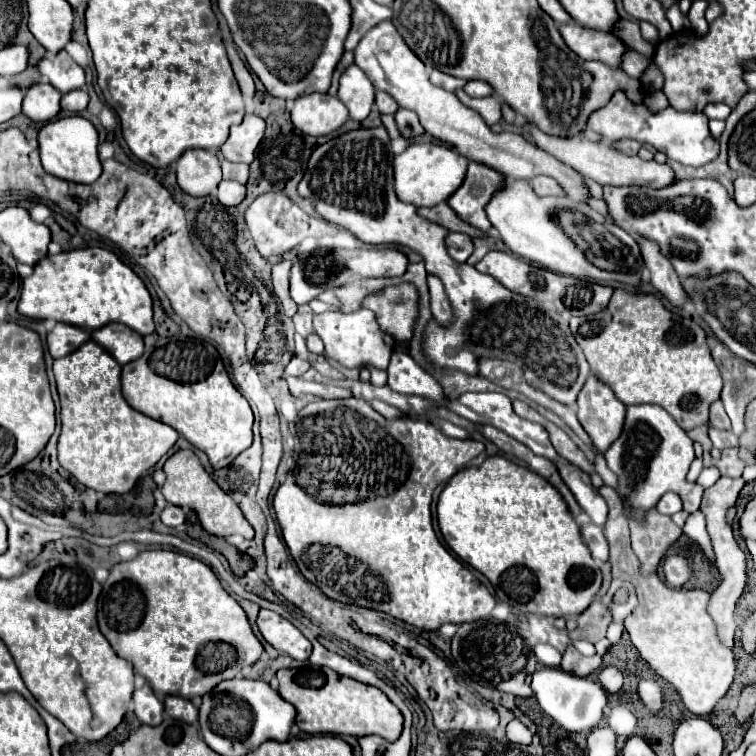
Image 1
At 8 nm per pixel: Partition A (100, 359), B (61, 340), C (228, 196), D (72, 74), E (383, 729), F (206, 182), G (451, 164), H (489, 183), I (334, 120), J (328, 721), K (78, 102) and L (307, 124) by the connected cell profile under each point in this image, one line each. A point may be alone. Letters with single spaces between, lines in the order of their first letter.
A
B
C
D
E J
F
G
H
I L
K

